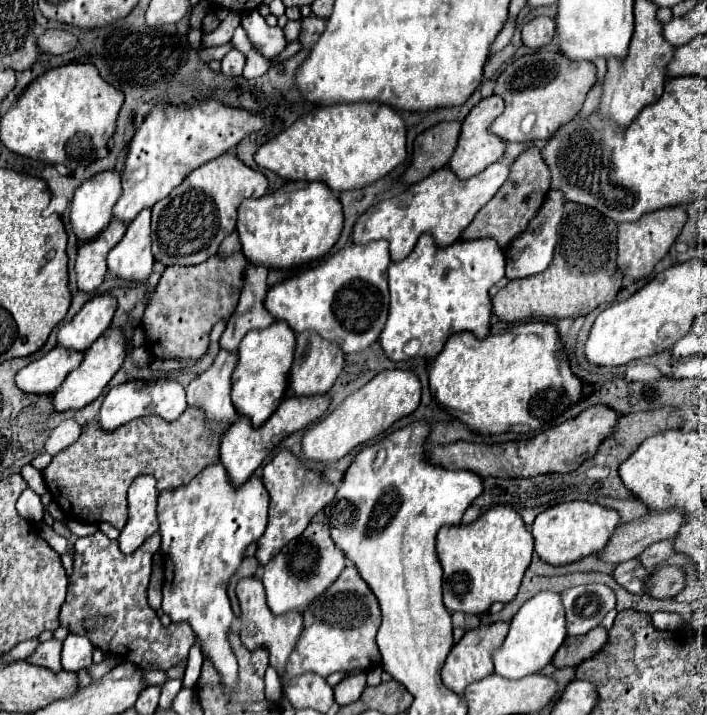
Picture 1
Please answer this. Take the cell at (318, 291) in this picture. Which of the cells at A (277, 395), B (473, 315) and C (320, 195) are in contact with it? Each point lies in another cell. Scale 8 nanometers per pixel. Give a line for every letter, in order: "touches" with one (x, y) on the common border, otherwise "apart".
A: touches (288, 325)
B: touches (389, 300)
C: touches (313, 263)

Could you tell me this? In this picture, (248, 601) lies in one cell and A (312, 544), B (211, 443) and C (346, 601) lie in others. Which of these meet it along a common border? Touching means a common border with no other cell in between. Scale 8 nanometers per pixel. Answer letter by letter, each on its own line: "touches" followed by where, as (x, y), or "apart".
A: touches (268, 605)
B: apart
C: touches (295, 646)

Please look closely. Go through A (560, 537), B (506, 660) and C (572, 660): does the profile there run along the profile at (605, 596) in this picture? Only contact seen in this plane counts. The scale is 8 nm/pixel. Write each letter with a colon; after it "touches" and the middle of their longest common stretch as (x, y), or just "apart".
A: apart
B: touches (564, 614)
C: touches (583, 634)

